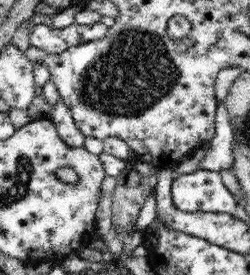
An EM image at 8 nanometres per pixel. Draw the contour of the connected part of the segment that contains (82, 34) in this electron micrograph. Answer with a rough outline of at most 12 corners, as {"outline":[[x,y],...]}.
{"outline":[[110,22],[29,27],[29,44],[49,54],[104,38]]}

